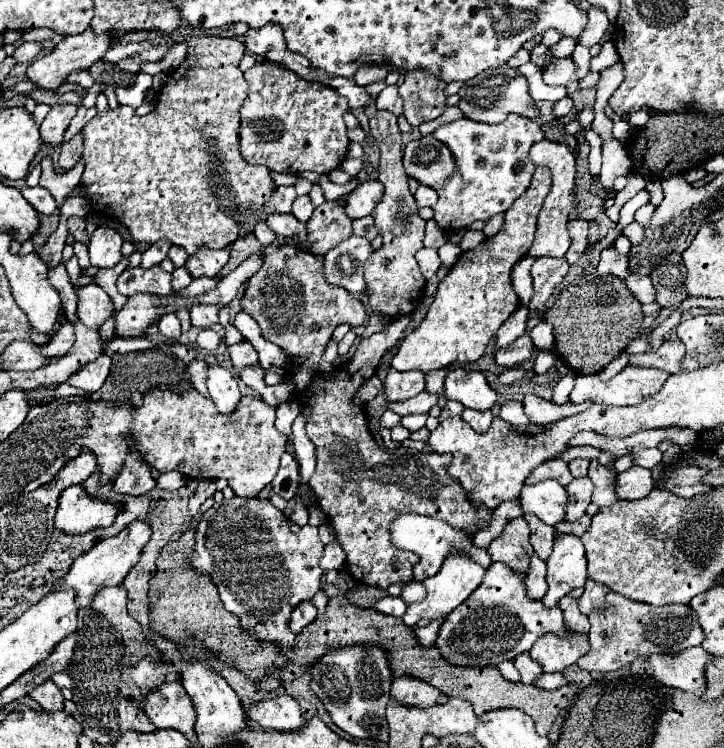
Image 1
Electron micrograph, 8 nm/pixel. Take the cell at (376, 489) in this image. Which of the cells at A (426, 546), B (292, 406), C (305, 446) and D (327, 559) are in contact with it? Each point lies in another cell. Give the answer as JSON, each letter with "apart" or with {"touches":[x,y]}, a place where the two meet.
{"A":{"touches":[412,550]},"B":{"touches":[300,403]},"C":{"touches":[311,442]},"D":{"touches":[344,551]}}

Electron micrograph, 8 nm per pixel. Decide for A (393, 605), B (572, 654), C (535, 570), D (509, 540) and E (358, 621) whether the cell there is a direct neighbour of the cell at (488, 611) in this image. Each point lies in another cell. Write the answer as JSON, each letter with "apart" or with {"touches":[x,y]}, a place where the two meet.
{"A":"apart","B":{"touches":[546,634]},"C":{"touches":[526,589]},"D":{"touches":[509,567]},"E":{"touches":[459,665]}}

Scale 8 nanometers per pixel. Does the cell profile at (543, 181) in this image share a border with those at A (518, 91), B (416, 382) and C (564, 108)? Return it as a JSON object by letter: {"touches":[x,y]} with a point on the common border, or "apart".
{"A":"apart","B":{"touches":[408,370]},"C":"apart"}

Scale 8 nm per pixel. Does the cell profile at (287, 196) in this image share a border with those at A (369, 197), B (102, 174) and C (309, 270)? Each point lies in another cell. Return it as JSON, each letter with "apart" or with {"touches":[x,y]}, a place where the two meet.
{"A":"apart","B":{"touches":[272,213]},"C":"apart"}

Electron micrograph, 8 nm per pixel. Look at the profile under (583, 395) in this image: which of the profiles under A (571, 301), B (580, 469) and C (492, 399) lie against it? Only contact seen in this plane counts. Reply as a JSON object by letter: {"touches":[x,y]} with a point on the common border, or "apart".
{"A":{"touches":[586,374]},"B":"apart","C":"apart"}

